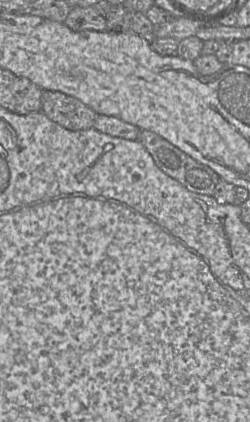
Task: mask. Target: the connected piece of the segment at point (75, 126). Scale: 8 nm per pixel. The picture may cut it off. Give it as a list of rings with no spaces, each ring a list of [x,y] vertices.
[[[43,91],[40,111],[53,122],[71,131],[91,128],[98,115],[79,99],[60,91]]]

